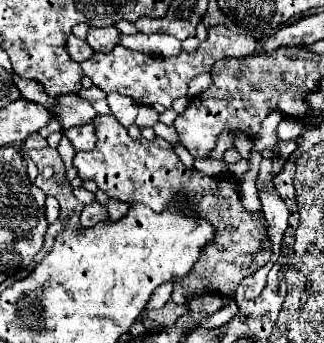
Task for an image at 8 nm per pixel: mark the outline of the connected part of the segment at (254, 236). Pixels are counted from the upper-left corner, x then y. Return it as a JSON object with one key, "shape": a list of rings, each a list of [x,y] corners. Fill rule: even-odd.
{"shape":[[[101,115],[93,123],[71,127],[65,131],[65,135],[69,137],[75,151],[87,151],[75,153],[73,157],[73,167],[77,169],[79,179],[95,181],[97,187],[109,197],[129,205],[143,203],[157,213],[173,205],[175,197],[185,199],[187,207],[191,207],[195,215],[201,215],[215,227],[213,241],[201,249],[193,269],[185,277],[175,279],[175,283],[179,283],[173,287],[175,303],[185,303],[187,297],[199,289],[209,289],[219,295],[233,295],[243,277],[255,273],[269,261],[271,253],[269,239],[265,235],[265,219],[261,213],[251,215],[243,211],[235,181],[225,177],[207,177],[195,169],[187,169],[175,155],[173,145],[161,137],[155,141],[147,141],[143,137],[137,141],[131,139],[125,133],[125,127],[113,115]],[[93,125],[97,127],[97,135]]]}

